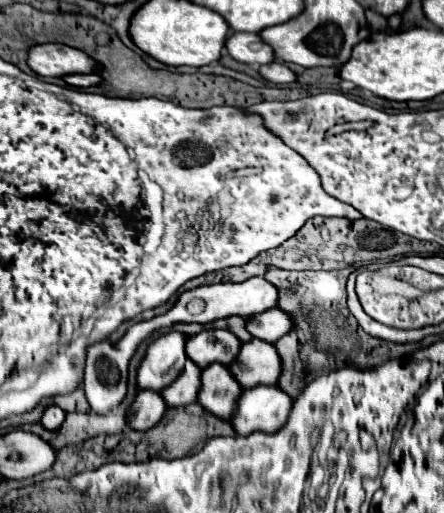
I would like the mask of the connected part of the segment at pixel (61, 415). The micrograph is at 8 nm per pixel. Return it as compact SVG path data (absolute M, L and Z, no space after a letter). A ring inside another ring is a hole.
M49 406L41 416L41 426L47 430L59 430L65 420L65 412L59 406Z

